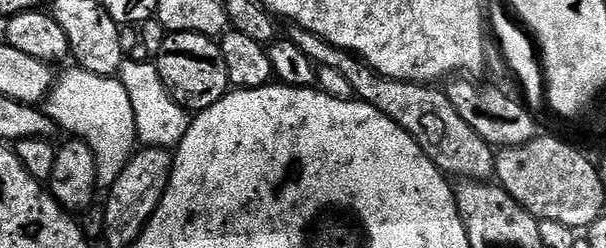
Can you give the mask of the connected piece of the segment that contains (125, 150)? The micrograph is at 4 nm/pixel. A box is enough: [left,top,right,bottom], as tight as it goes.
[43,66,139,190]

